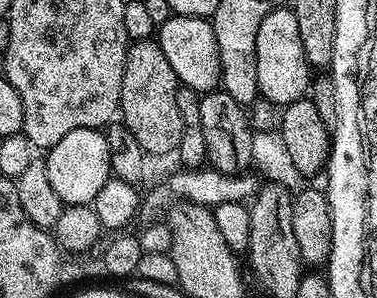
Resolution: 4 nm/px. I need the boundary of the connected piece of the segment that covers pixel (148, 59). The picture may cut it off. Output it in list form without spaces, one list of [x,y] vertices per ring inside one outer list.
[[[137,40],[130,45],[125,57],[125,67],[123,68],[119,114],[120,117],[125,117],[122,118],[124,126],[133,133],[135,140],[139,140],[139,144],[144,148],[146,155],[172,155],[183,136],[183,120],[179,116],[179,104],[175,101],[175,92],[178,85],[179,83],[175,72],[171,68],[171,63],[167,61],[167,56],[163,56],[163,48],[160,41]]]

